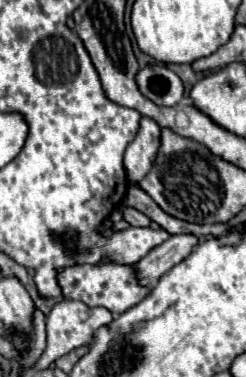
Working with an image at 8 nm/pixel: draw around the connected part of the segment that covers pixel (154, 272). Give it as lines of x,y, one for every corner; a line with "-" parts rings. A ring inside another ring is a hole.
178,234
170,236
164,244
154,248
146,258
138,260
138,272
140,272
140,284
156,286
156,282
176,264
180,264
184,258
190,256
194,246
198,244
198,236
194,234

